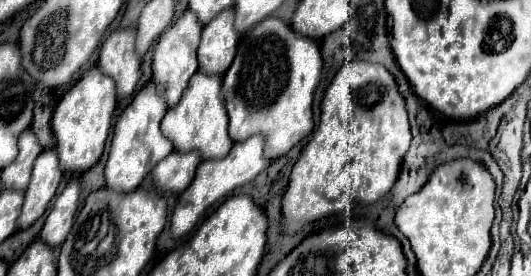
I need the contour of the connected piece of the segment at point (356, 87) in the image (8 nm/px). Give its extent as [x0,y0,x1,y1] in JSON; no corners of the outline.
[282,60,412,234]

